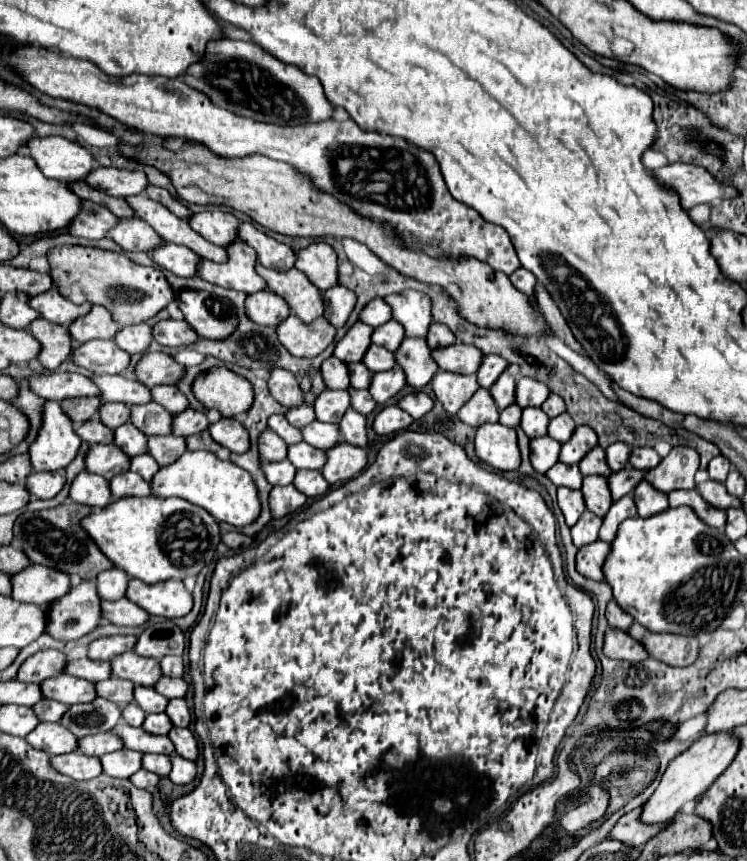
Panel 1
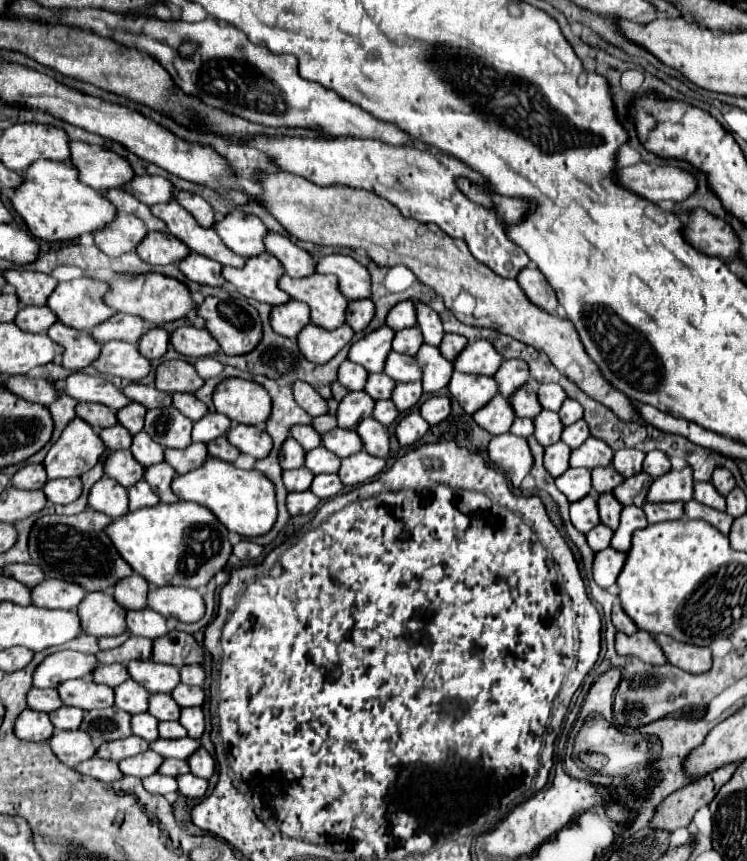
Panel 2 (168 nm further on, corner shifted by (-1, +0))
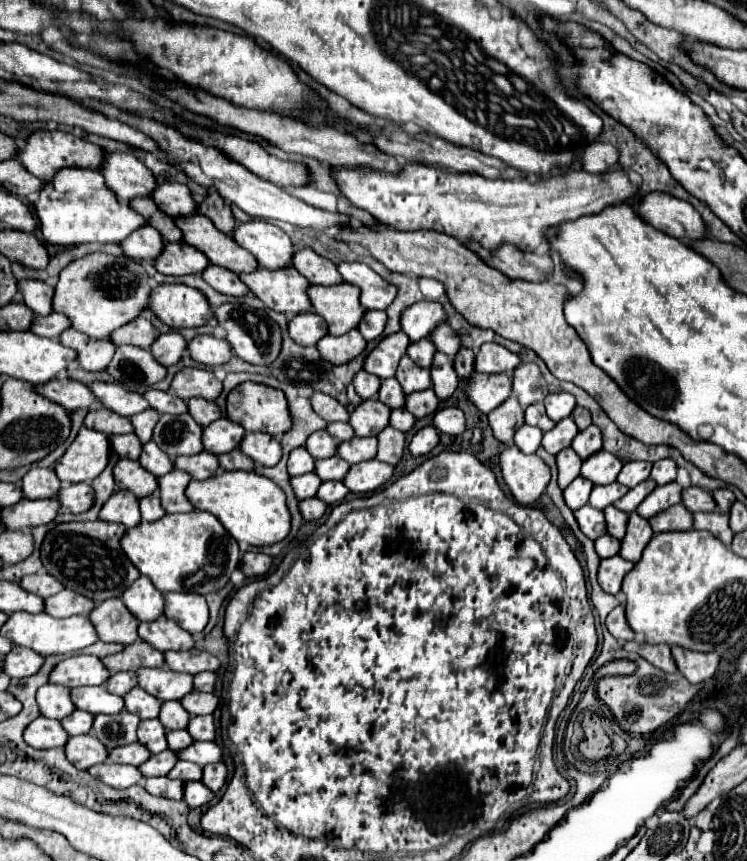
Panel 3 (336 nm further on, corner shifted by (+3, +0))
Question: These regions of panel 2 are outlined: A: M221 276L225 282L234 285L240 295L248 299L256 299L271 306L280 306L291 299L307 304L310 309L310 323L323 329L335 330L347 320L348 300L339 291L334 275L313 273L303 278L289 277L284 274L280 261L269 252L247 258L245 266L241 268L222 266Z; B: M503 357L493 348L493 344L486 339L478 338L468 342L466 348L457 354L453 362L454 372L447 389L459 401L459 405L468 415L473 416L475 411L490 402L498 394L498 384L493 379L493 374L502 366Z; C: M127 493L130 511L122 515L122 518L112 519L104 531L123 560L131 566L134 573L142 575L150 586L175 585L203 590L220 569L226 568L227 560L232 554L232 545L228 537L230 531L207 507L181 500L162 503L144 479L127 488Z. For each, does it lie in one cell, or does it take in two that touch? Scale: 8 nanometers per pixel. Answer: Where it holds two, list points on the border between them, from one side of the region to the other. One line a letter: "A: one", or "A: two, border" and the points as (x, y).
A: two, border (284, 274), (278, 277), (277, 285), (291, 298)
B: two, border (454, 371), (458, 370), (492, 376)
C: two, border (160, 502), (151, 506), (141, 506), (135, 510), (130, 510)

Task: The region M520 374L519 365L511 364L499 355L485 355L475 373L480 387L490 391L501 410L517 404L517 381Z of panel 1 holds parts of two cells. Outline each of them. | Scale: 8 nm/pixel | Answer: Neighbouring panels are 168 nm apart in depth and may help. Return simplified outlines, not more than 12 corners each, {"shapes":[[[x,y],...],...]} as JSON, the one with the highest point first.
{"shapes":[[[485,355],[475,373],[483,389],[493,388],[511,363],[499,355]],[[511,364],[490,394],[499,409],[517,404],[521,368]]]}

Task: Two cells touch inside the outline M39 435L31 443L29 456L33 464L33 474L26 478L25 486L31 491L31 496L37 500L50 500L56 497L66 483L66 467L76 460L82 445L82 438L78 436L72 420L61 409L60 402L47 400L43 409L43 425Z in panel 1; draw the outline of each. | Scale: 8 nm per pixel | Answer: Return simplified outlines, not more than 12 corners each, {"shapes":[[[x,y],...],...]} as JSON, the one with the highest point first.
{"shapes":[[[47,400],[31,443],[33,471],[65,471],[82,445],[60,402]],[[33,471],[25,486],[37,500],[56,497],[65,471]]]}

